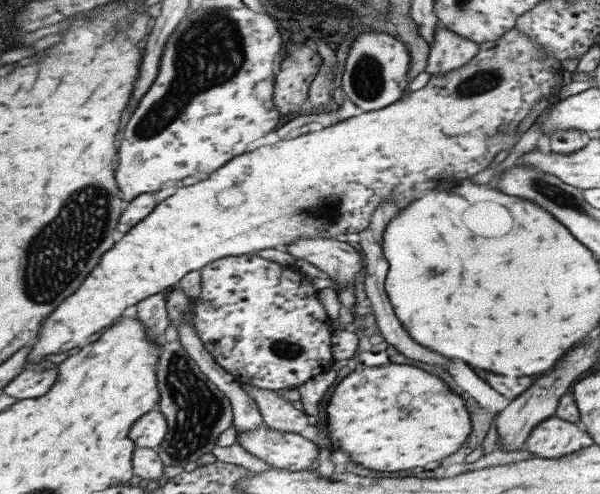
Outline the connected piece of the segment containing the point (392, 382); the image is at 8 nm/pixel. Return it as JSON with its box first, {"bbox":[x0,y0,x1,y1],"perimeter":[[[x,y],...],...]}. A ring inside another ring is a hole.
{"bbox":[326,363,471,471],"perimeter":[[[394,363],[346,375],[326,405],[326,419],[326,437],[348,453],[350,461],[374,471],[406,471],[440,461],[461,447],[471,430],[464,401],[442,379]]]}

